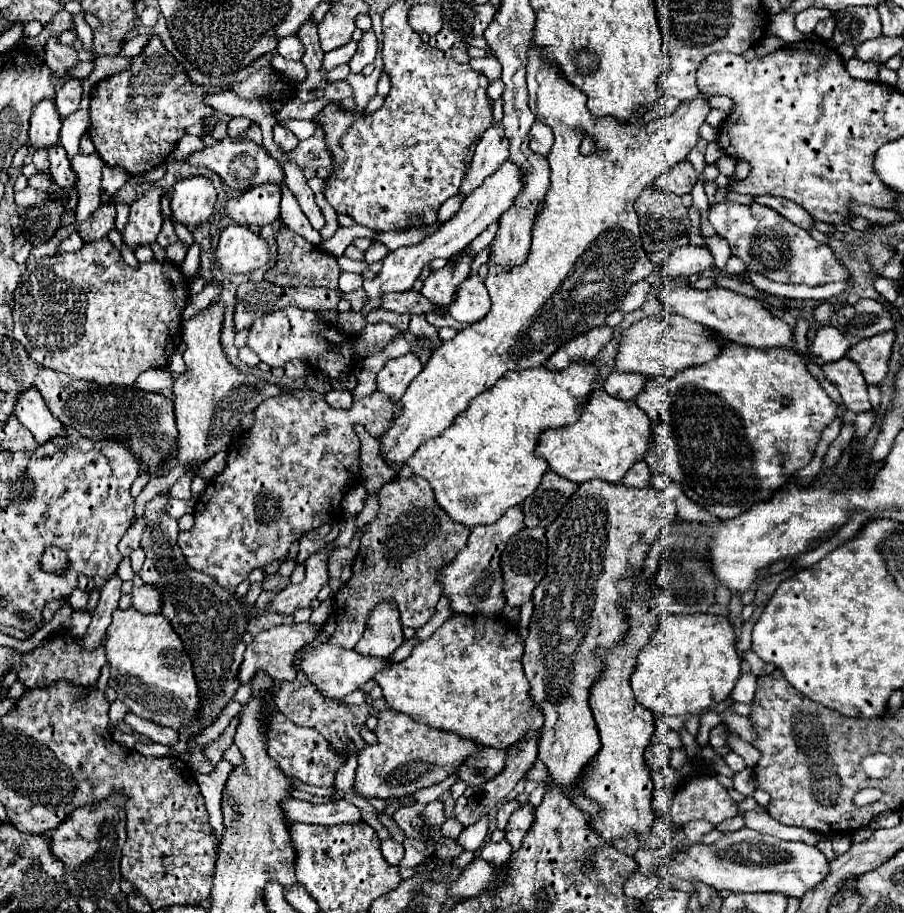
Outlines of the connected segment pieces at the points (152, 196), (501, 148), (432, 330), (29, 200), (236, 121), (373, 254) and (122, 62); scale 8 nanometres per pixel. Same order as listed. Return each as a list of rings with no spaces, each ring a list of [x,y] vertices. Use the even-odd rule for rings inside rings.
[[[151,188],[145,196],[141,196],[137,202],[131,204],[129,222],[121,232],[123,242],[127,244],[129,250],[135,250],[139,246],[149,246],[155,242],[163,222],[159,208],[161,194],[163,194],[161,188]]]
[[[499,122],[491,124],[477,144],[471,168],[461,186],[461,194],[471,194],[477,186],[481,186],[481,182],[507,160],[507,156],[509,156],[509,140],[505,140]]]
[[[411,316],[411,332],[413,332],[415,336],[425,336],[425,338],[429,338],[435,346],[441,344],[441,340],[437,338],[437,328],[431,326],[431,324],[425,320],[425,316]]]
[[[27,187],[23,191],[19,191],[19,193],[15,192],[14,196],[16,204],[21,207],[41,205],[49,197],[47,192],[39,191],[31,187]]]
[[[233,118],[233,122],[227,124],[227,134],[229,136],[241,136],[247,132],[249,126],[251,126],[249,118]]]
[[[373,240],[373,242],[371,242],[371,246],[369,246],[369,250],[365,252],[365,262],[367,262],[367,264],[379,262],[379,260],[383,260],[383,256],[385,256],[387,252],[389,252],[389,250],[387,250],[387,246],[385,246],[385,244],[381,244],[381,242]]]
[[[97,56],[93,60],[93,70],[91,74],[87,76],[87,80],[91,84],[97,84],[99,80],[119,72],[119,70],[125,70],[129,66],[129,58],[123,58],[123,56]]]

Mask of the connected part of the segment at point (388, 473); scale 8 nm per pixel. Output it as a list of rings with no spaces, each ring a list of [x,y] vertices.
[[[356,426],[355,431],[360,439],[361,452],[359,452],[359,468],[361,468],[361,482],[367,490],[367,498],[373,496],[373,492],[379,492],[383,484],[393,480],[397,472],[387,466],[380,457],[380,442],[372,437],[363,428]]]

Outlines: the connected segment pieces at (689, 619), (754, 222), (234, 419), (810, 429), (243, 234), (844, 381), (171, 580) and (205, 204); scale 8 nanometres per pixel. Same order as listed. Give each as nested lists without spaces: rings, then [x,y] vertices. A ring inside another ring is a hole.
[[[687,614],[687,616],[665,616],[658,624],[655,636],[637,656],[637,668],[631,678],[635,698],[655,714],[663,716],[687,716],[699,714],[707,708],[727,700],[741,676],[741,658],[735,646],[733,626],[727,616],[721,614]]]
[[[725,200],[711,206],[709,222],[717,230],[717,234],[729,242],[733,256],[741,258],[751,272],[757,272],[773,282],[823,286],[851,278],[851,272],[829,246],[817,242],[807,230],[793,224],[769,206],[743,206]]]
[[[211,304],[199,316],[183,324],[181,336],[187,342],[183,352],[185,372],[173,382],[173,406],[175,406],[175,424],[179,430],[177,436],[177,464],[187,466],[187,472],[197,474],[203,464],[213,458],[217,452],[227,450],[231,444],[231,432],[239,426],[241,418],[255,410],[263,400],[281,394],[283,390],[257,380],[251,372],[243,374],[233,368],[221,350],[219,334],[223,322],[223,306]]]
[[[719,338],[719,354],[715,356],[715,360],[709,360],[705,364],[699,364],[697,368],[687,368],[685,372],[679,372],[675,378],[645,378],[645,388],[643,392],[635,398],[635,404],[649,416],[651,420],[651,438],[655,442],[657,448],[657,456],[659,456],[659,472],[663,472],[667,478],[683,484],[683,490],[687,494],[689,500],[693,500],[697,506],[705,508],[707,512],[711,512],[717,518],[735,518],[741,512],[745,512],[747,508],[751,508],[753,504],[765,500],[775,488],[781,488],[785,484],[785,480],[801,470],[803,466],[809,464],[809,460],[813,458],[815,446],[819,442],[819,436],[823,432],[823,428],[835,418],[837,414],[837,406],[833,404],[833,400],[827,396],[827,392],[817,384],[817,380],[809,374],[809,370],[803,364],[803,356],[789,352],[789,350],[781,350],[781,348],[769,348],[769,350],[757,350],[757,348],[747,348],[747,346],[739,346],[733,344],[725,338]]]
[[[231,224],[223,230],[215,262],[225,274],[245,274],[261,268],[269,260],[269,246],[247,226]]]
[[[843,358],[837,360],[837,364],[825,364],[823,372],[829,378],[829,382],[837,386],[847,410],[855,414],[871,410],[867,382],[863,378],[863,372],[857,368],[857,364],[853,364],[853,360]]]
[[[157,496],[145,508],[145,518],[149,520],[149,526],[147,526],[147,532],[141,538],[141,546],[145,548],[145,554],[147,554],[145,564],[141,568],[141,578],[143,578],[143,582],[151,582],[161,590],[161,594],[163,594],[163,610],[161,610],[161,614],[173,624],[175,632],[179,634],[179,638],[185,644],[185,650],[187,650],[189,658],[193,660],[193,670],[195,670],[195,676],[197,676],[199,688],[201,688],[201,714],[199,714],[199,722],[195,724],[195,728],[205,728],[219,716],[219,712],[233,698],[233,694],[235,694],[235,690],[239,686],[235,676],[237,676],[239,664],[243,662],[245,644],[243,644],[241,636],[245,632],[247,622],[243,620],[243,614],[241,614],[239,604],[235,602],[235,596],[229,596],[229,592],[219,588],[209,576],[203,576],[201,572],[193,572],[193,570],[185,568],[181,552],[175,550],[177,532],[179,532],[177,520],[163,514],[165,504],[167,504],[167,498]]]
[[[185,178],[173,186],[171,212],[173,220],[187,228],[197,228],[213,214],[217,190],[207,178]]]

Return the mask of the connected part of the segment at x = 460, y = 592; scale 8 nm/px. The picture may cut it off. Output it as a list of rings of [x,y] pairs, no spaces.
[[[519,506],[509,508],[495,524],[485,524],[477,526],[471,530],[467,546],[455,556],[455,560],[445,566],[439,572],[439,582],[443,584],[443,592],[451,600],[451,610],[453,612],[463,612],[463,614],[481,614],[481,616],[499,616],[503,606],[505,606],[505,596],[503,596],[503,578],[501,578],[501,568],[499,568],[499,556],[505,548],[505,542],[523,528],[523,512]]]

